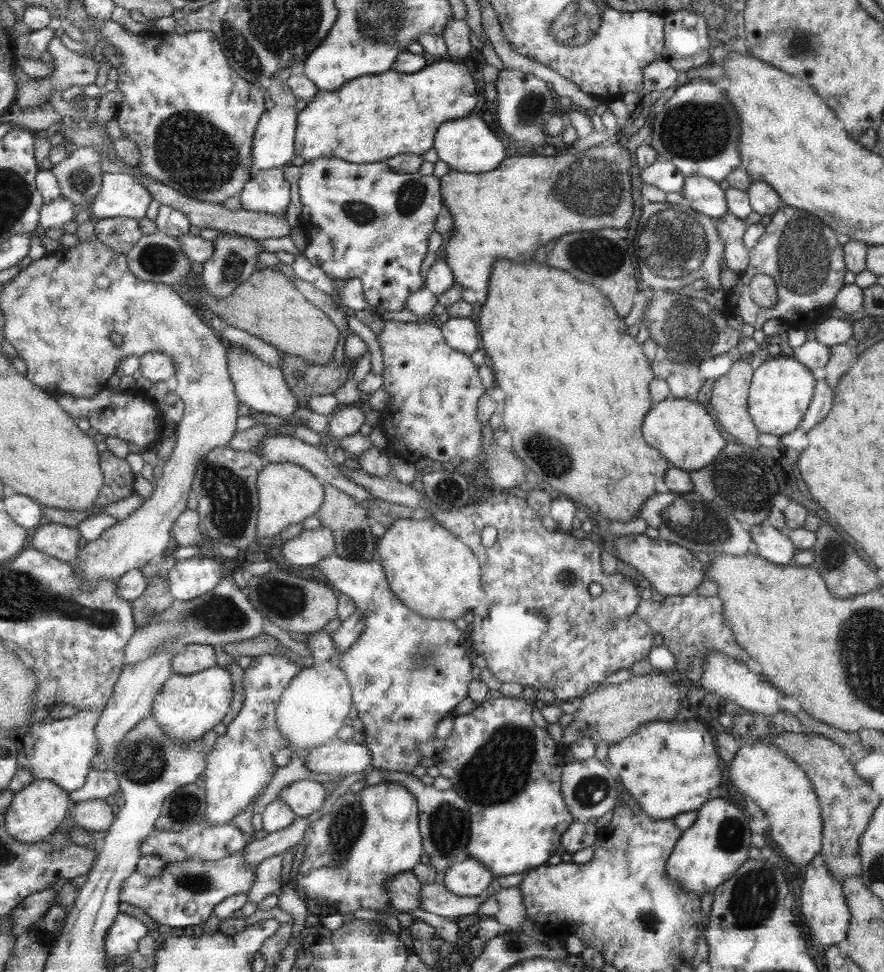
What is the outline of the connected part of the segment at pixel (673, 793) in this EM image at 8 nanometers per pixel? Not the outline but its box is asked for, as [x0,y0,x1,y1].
[604,721,721,820]

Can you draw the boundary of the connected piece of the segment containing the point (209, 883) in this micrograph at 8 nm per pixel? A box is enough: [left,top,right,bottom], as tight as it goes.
[122,850,256,928]

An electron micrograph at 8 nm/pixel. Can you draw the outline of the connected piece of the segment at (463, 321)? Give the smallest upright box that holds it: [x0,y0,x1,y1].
[441,318,479,355]

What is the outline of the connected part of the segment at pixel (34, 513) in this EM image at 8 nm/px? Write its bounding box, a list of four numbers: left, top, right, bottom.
[5,492,47,528]

